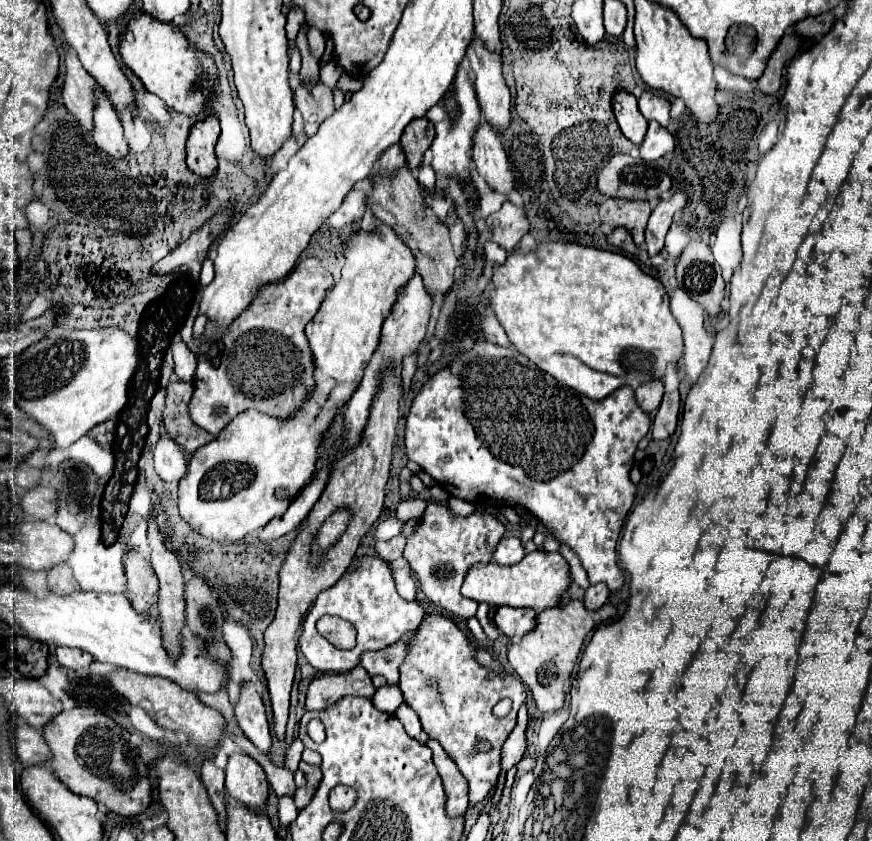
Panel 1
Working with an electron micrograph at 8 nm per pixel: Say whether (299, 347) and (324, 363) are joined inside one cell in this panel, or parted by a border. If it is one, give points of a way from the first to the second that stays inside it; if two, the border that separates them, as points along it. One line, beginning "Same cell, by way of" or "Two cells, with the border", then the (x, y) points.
Two cells, with the border (297, 411), (299, 411), (305, 398), (315, 385), (313, 353), (306, 337), (305, 328), (313, 320), (321, 304), (326, 300)

